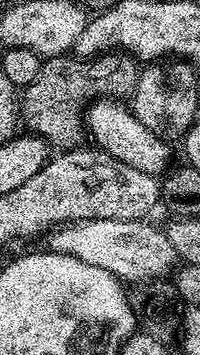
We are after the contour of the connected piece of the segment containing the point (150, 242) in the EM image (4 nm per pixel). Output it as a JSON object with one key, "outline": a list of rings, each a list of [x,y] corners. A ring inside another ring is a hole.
{"outline":[[[90,219],[89,221],[77,221],[74,225],[57,228],[47,238],[49,239],[47,248],[53,253],[66,253],[80,257],[86,263],[94,263],[96,267],[110,271],[126,283],[139,282],[142,277],[140,273],[144,272],[148,272],[149,278],[160,279],[166,275],[163,273],[173,272],[172,244],[163,228],[155,229],[154,226],[148,224],[147,220]]]}

